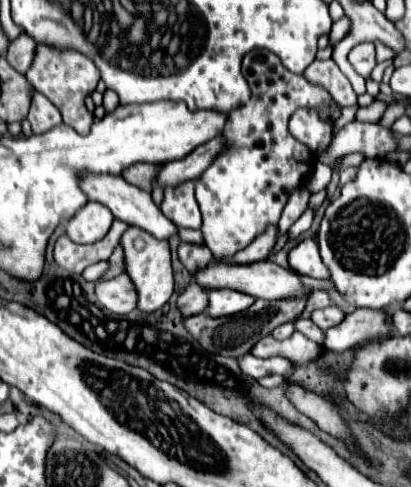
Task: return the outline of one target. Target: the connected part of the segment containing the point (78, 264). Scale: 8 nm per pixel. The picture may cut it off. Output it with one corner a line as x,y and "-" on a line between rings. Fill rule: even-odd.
115,219
109,233
101,241
91,243
91,245
77,245
67,235
61,235
55,243
53,257
55,257
57,265
65,267
67,271
83,273
85,267
111,257
113,249
119,245
119,239
127,227
129,227
127,223
121,223
119,219

